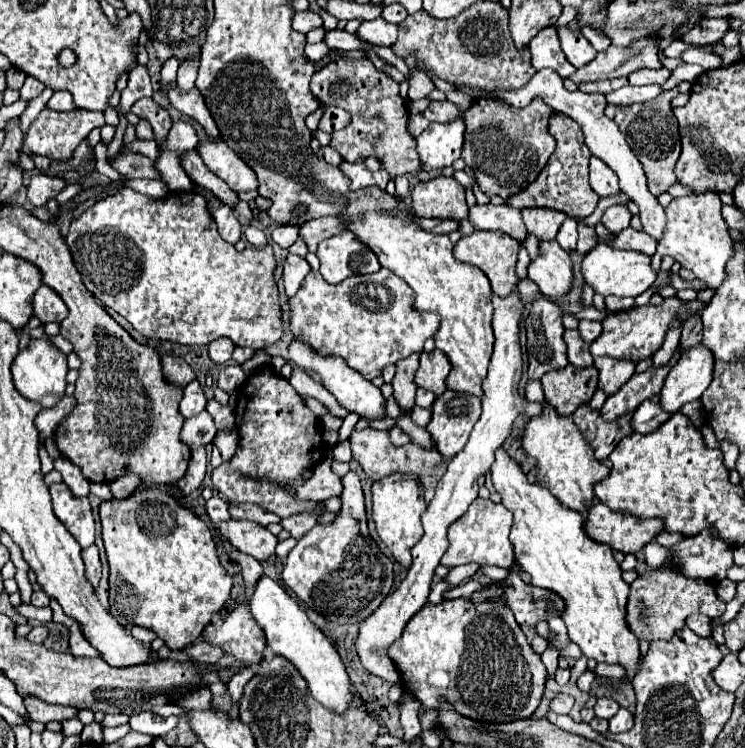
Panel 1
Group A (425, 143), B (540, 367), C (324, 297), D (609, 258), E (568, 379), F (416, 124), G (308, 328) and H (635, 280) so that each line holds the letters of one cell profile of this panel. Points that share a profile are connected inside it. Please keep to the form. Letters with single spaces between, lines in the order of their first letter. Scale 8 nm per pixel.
A
B
C G
D H
E
F

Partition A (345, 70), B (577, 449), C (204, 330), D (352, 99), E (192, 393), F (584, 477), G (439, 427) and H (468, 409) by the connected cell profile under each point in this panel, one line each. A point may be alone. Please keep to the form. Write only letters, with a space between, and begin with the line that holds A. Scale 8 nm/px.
A D
B F
C
E
G H

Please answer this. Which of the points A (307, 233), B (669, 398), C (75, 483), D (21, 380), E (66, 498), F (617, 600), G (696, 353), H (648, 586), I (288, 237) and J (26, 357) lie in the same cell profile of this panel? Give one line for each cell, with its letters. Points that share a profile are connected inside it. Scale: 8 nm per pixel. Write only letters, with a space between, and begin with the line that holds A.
A
B G
C
D J
E
F
H
I

